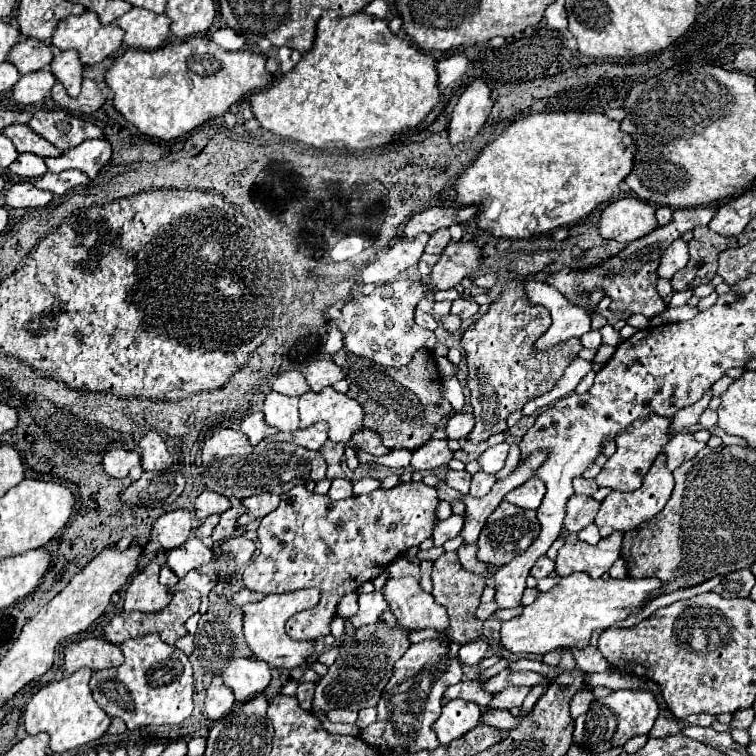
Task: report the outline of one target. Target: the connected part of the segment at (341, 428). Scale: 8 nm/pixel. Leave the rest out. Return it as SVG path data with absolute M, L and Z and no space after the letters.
M333 387L321 393L305 393L299 397L299 427L305 429L317 421L327 423L331 441L347 443L355 431L363 429L363 409L355 399L337 393Z

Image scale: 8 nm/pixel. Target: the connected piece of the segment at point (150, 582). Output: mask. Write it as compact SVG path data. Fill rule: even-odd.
M149 563L133 577L123 599L125 611L157 613L171 603L173 593L159 583L159 569L157 563Z

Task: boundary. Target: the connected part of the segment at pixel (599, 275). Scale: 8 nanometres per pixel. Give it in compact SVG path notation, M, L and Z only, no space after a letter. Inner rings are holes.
M697 207L697 209L677 209L673 213L673 221L665 227L659 227L655 231L651 231L651 235L645 235L639 241L629 243L619 255L611 257L609 261L589 269L589 271L571 271L571 269L563 269L559 273L553 273L547 277L547 283L557 287L567 301L575 303L577 297L581 297L581 293L591 293L597 287L603 289L605 295L611 297L611 305L609 309L615 313L641 313L645 317L655 317L659 313L663 313L667 309L667 305L663 303L663 299L659 297L657 289L655 289L655 279L657 279L657 267L659 267L659 259L661 253L675 241L679 239L685 231L693 231L697 225L709 225L709 221L715 215L715 207Z

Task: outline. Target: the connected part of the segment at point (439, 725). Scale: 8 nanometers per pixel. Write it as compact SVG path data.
M461 699L449 701L447 705L443 705L443 713L433 725L439 743L449 745L451 741L463 737L467 731L477 727L479 717L481 717L479 705Z

